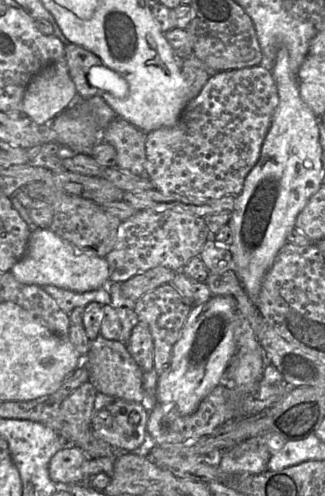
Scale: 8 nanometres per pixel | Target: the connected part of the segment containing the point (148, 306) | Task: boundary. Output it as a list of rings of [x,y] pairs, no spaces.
[[[170,283],[161,285],[146,294],[136,302],[136,314],[139,321],[148,324],[154,344],[154,367],[160,375],[170,364],[172,349],[184,327],[192,305]]]

